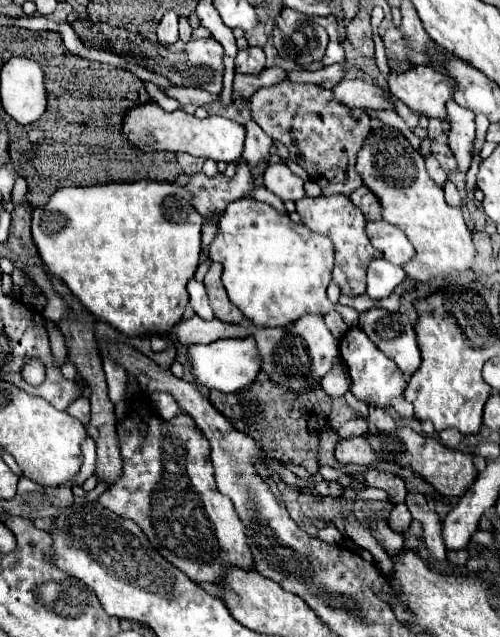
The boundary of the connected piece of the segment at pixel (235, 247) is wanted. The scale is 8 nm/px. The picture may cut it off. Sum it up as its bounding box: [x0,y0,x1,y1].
[208,197,334,327]

